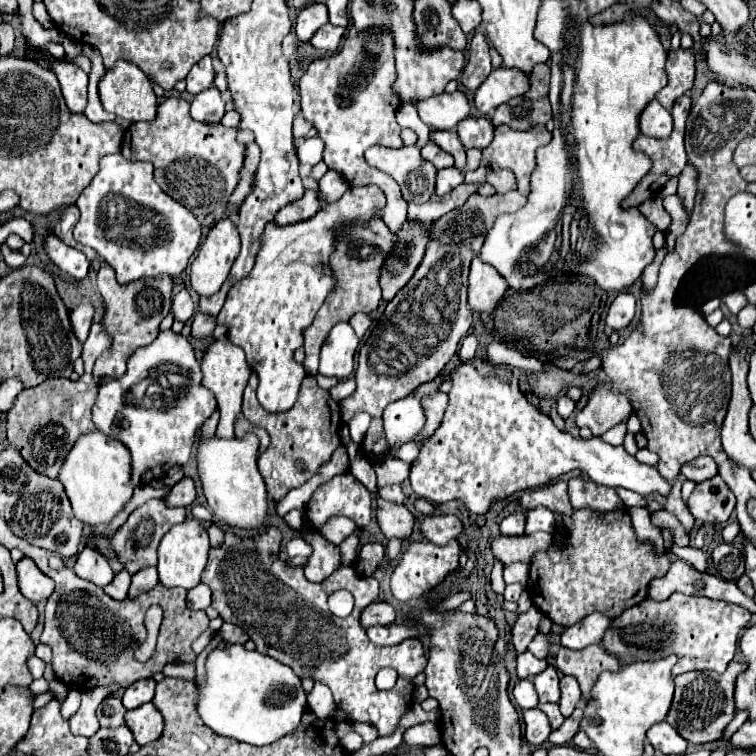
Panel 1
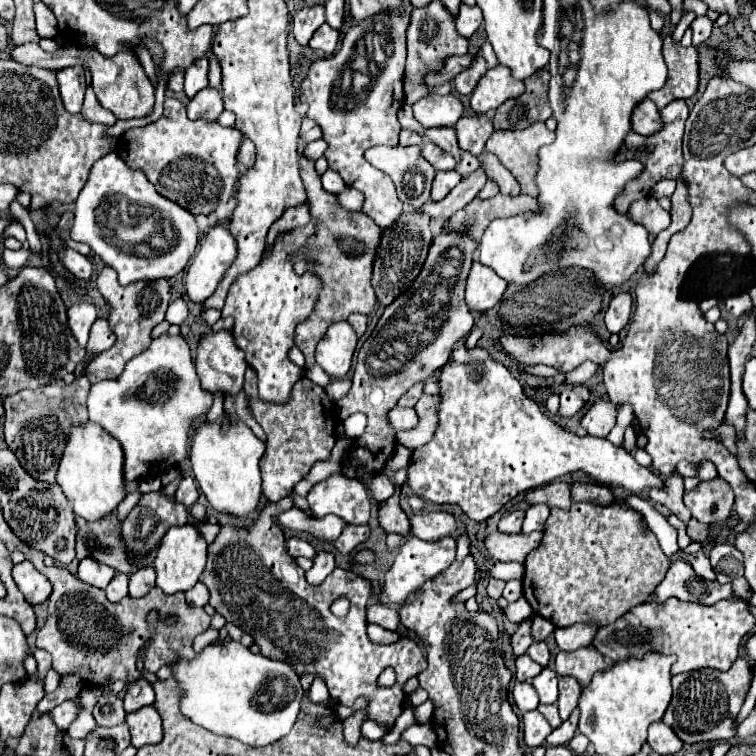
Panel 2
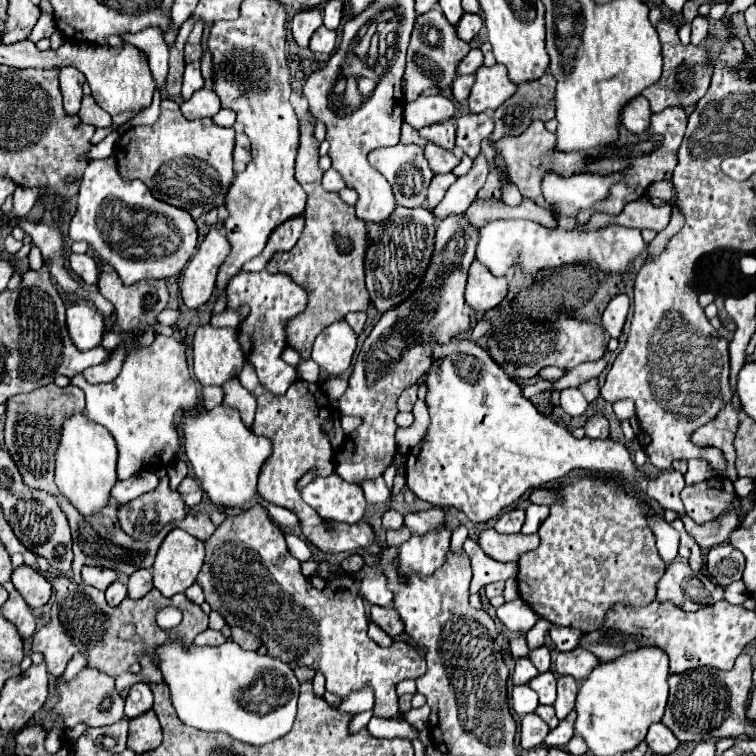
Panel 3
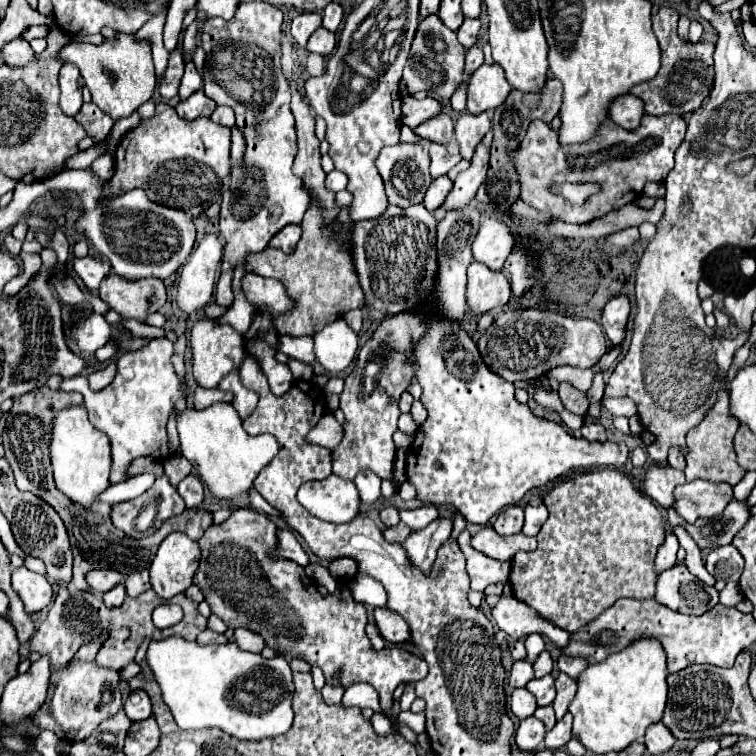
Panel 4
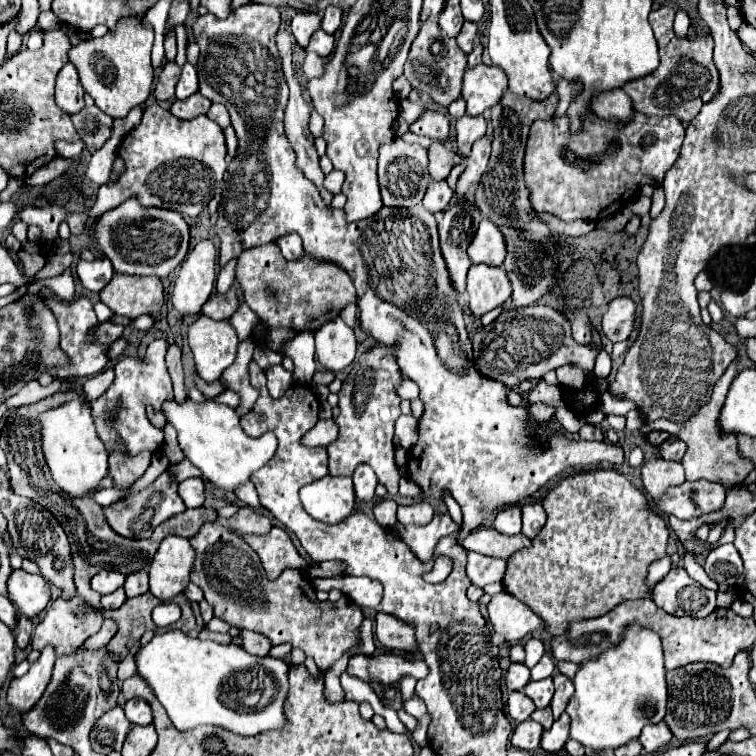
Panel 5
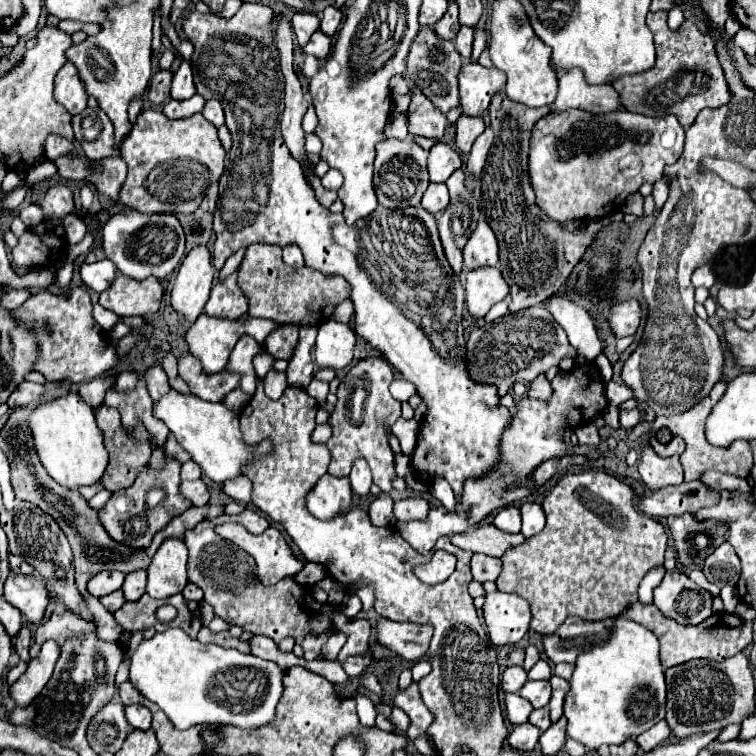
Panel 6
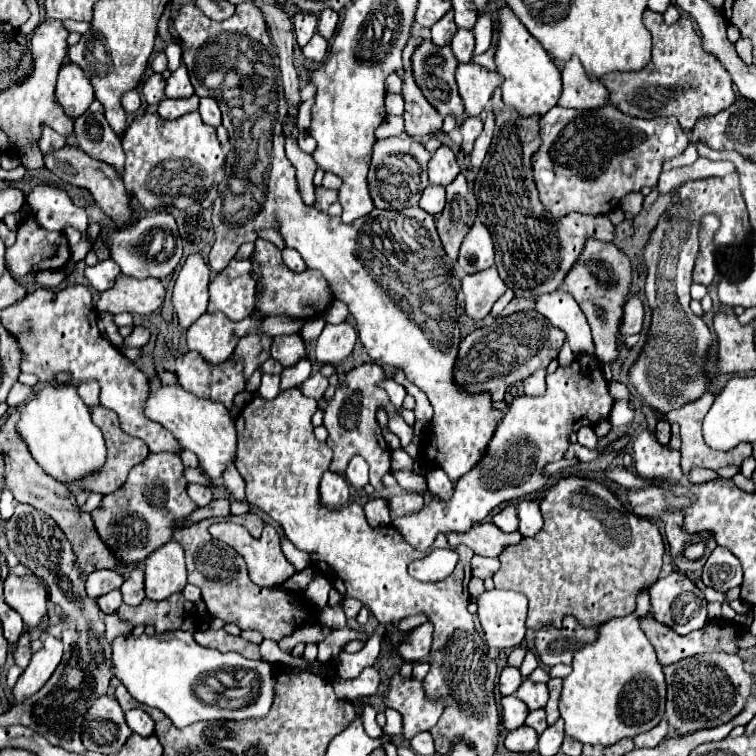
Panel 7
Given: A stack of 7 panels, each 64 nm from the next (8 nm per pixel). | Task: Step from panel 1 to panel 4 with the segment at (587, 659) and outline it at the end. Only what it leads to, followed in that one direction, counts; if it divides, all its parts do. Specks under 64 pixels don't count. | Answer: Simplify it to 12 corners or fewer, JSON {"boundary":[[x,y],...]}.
{"boundary":[[560,656],[558,668],[570,678],[578,678],[588,660]]}

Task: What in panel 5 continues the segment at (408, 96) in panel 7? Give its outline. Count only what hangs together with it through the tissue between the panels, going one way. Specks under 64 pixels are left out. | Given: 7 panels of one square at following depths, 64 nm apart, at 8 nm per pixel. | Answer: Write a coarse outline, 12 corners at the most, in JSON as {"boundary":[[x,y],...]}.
{"boundary":[[426,110],[410,132],[444,142],[450,122],[446,114]]}

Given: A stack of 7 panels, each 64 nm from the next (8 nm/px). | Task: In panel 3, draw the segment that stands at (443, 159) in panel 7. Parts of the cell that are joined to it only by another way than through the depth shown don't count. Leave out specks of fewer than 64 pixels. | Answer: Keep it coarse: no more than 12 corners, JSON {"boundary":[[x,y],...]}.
{"boundary":[[428,142],[424,156],[436,174],[460,162],[452,152]]}

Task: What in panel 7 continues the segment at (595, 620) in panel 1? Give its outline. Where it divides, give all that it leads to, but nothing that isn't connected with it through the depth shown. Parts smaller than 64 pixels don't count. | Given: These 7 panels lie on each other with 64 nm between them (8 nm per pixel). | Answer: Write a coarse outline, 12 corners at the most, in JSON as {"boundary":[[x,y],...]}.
{"boundary":[[490,590],[476,598],[492,648],[520,646],[528,600]]}

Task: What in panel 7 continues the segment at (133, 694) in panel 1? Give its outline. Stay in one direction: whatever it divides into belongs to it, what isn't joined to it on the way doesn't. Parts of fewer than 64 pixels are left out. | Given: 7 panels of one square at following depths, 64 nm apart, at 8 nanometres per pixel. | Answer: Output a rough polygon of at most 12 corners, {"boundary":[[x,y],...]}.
{"boundary":[[142,708],[126,712],[128,726],[140,734],[150,736],[154,720]]}

